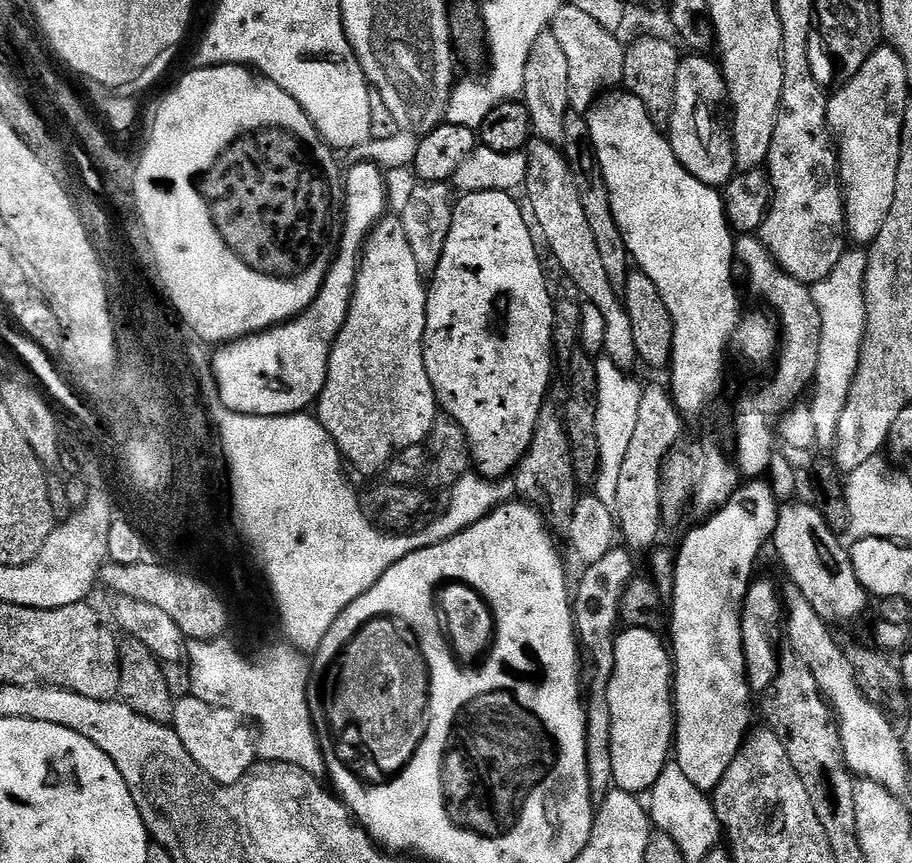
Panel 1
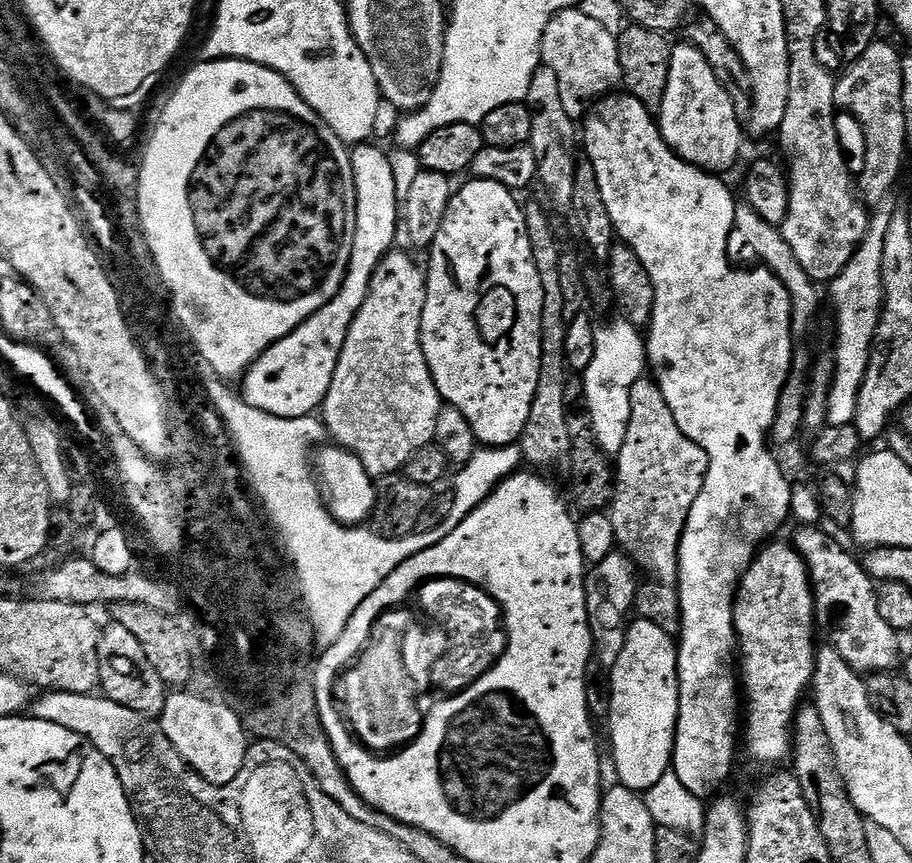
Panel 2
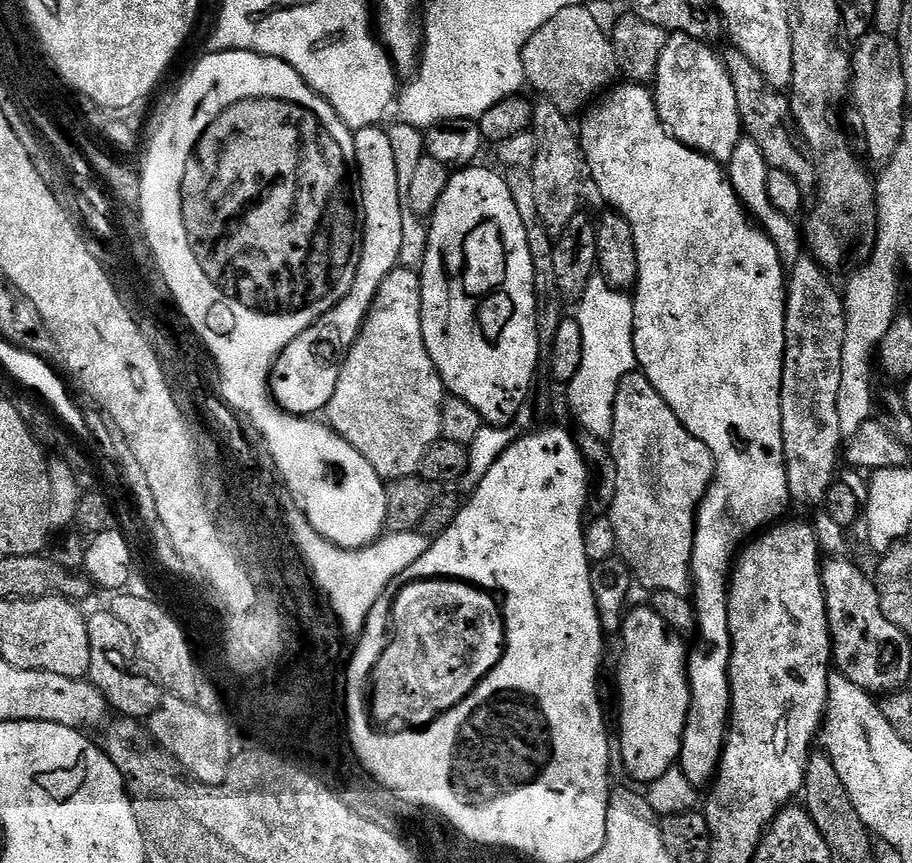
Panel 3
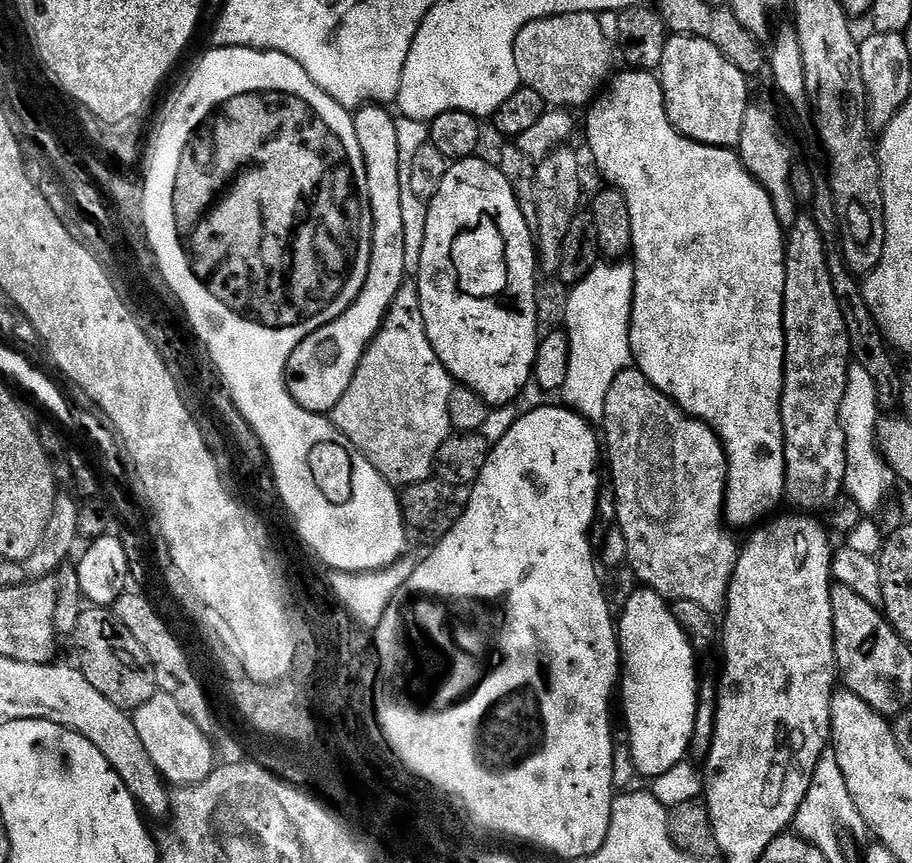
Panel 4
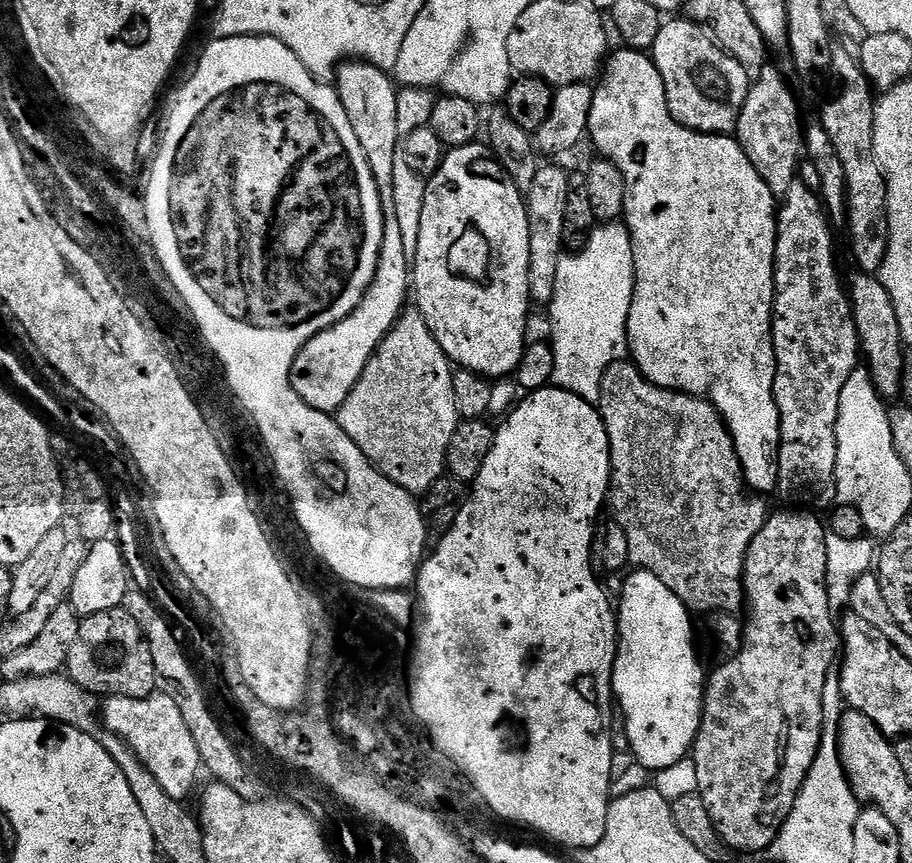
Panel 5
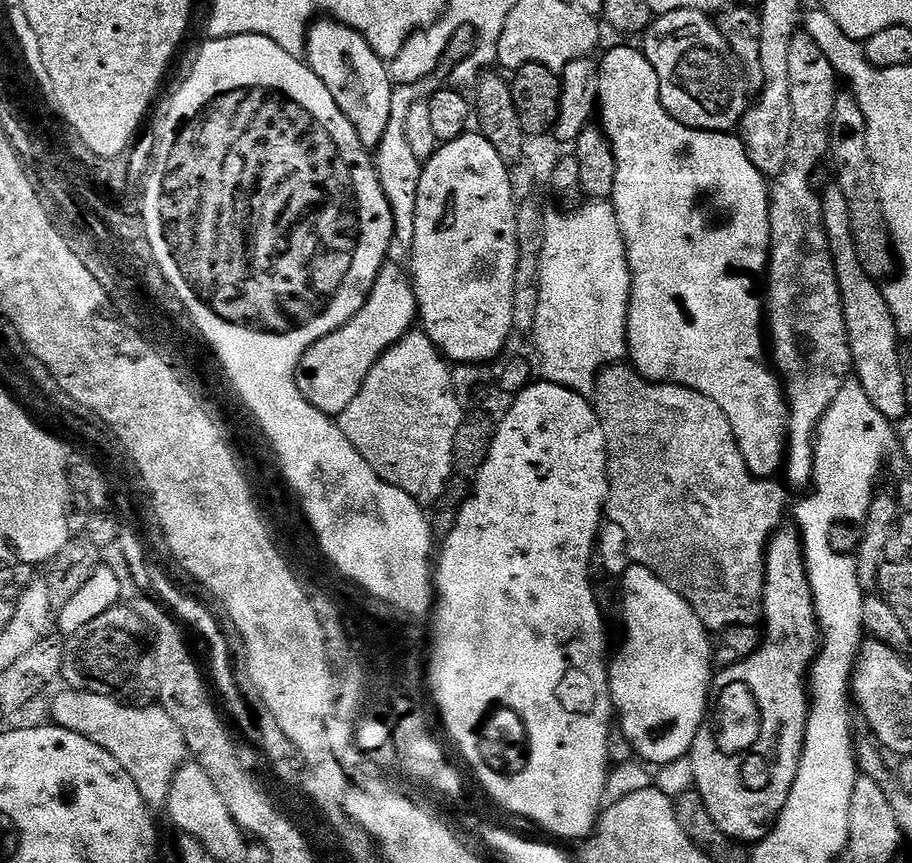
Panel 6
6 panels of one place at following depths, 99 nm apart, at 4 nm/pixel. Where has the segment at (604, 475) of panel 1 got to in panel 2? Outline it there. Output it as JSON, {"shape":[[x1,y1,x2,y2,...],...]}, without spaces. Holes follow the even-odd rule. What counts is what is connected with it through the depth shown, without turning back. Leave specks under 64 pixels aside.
{"shape":[[623,318,615,319,596,328,594,358,590,358,590,366,582,374,584,400,593,419,594,434,598,446,609,458,619,456,622,442,626,442,626,430,630,426,630,390,646,372,646,340,641,329]]}

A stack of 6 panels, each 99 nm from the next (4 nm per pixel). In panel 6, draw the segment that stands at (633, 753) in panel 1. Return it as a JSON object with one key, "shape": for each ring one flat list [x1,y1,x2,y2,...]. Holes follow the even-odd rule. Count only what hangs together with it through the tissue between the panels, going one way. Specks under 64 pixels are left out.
{"shape":[[633,564,624,573,622,583,624,583,624,632,628,637,625,638,624,645,620,648,620,653,617,656,615,653,608,670,608,681,610,682,610,690,612,691,612,706,615,715,618,717,619,731,624,732,626,738,630,738,633,753,641,761,647,762,652,766,669,764,691,753,694,738,698,734,701,724,704,722,704,717,708,711,708,697,714,679,714,667,712,668,712,660,714,664,714,644,712,648,711,642,708,641,710,639,710,633,705,628,704,623,698,618,696,611,661,576,655,576,646,566]]}

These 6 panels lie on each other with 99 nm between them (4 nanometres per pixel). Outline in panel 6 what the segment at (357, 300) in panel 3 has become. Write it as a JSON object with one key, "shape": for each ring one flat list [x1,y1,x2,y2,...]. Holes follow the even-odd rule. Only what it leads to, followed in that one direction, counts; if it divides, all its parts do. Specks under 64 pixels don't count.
{"shape":[[331,18,317,19,308,30,306,63,330,90,364,145,378,145,390,123,394,81,389,65,372,49,368,37,349,24,339,24],[385,263,381,268,368,301,362,310,358,310,356,317,349,324,326,334,326,338,314,342,296,368,298,390,327,416,339,417,346,406,354,402,358,390,362,390,362,382,366,382,366,374,370,374,380,355,398,343,407,332,413,331,417,323,416,289,409,273,392,263]]}

